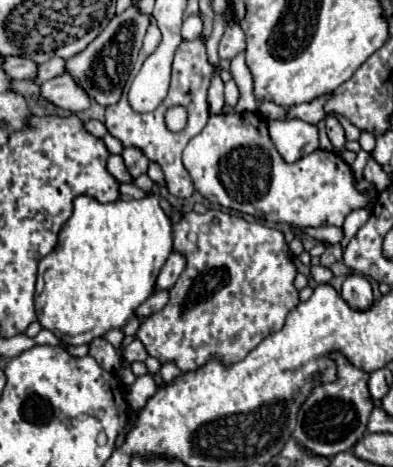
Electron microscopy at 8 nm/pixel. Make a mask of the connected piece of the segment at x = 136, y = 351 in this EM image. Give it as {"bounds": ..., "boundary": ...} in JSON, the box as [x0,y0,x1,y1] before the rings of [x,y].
{"bounds":[122,338,148,362],"boundary":[[[134,338],[134,340],[122,350],[122,354],[124,354],[124,358],[126,358],[128,362],[136,362],[136,360],[146,360],[146,358],[148,358],[148,352],[146,352],[144,344],[142,344],[138,338]]]}

